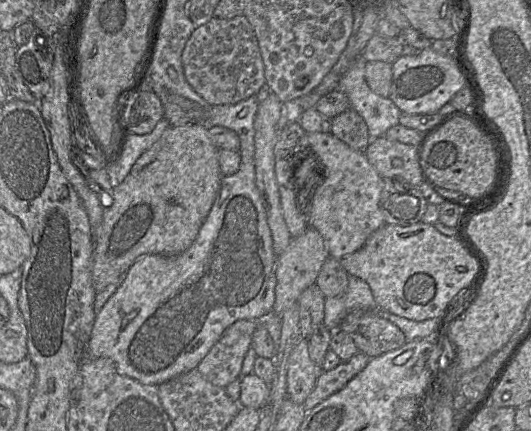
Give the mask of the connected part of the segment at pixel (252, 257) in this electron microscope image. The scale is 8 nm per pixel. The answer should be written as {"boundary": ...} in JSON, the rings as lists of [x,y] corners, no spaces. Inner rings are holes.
{"boundary":[[[265,83],[260,90],[236,104],[209,107],[204,122],[193,122],[176,104],[164,104],[164,118],[170,126],[200,123],[206,129],[222,126],[237,133],[241,162],[236,173],[223,176],[217,197],[191,246],[175,256],[147,254],[126,271],[117,290],[96,314],[86,346],[86,358],[110,358],[119,373],[143,384],[160,385],[196,369],[226,328],[240,319],[262,321],[275,301],[277,255],[259,191],[255,184],[254,119],[259,103],[271,93]]]}

